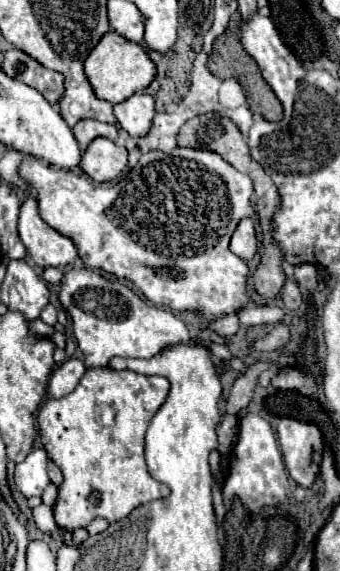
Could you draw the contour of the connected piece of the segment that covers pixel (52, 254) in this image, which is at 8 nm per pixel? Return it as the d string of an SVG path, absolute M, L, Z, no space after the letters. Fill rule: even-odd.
M29 196L21 204L19 236L31 260L41 268L67 266L73 264L77 258L75 242L59 234L55 228L47 226L47 222L41 218L35 196Z

